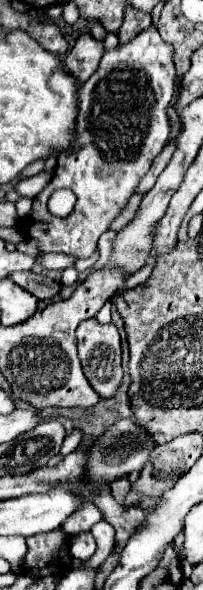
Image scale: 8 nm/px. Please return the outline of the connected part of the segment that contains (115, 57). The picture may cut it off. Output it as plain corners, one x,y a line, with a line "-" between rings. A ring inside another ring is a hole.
150,24
148,28
138,32
130,42
118,44
116,48
104,52
98,70
90,76
88,82
80,86
80,92
78,92
80,112
76,118
76,142
72,144
70,150
60,152
58,166
54,170
50,184
34,198
30,216
18,222
18,228
26,236
36,240
40,252
62,252
74,258
92,256
92,252
96,250
98,238
108,230
110,222
126,206
140,178
150,170
152,160
162,152
170,136
166,108
174,96
174,76
176,76
176,68
172,62
172,44
160,38
156,24
-
60,188
70,188
78,198
72,214
64,218
58,218
48,210
50,194

